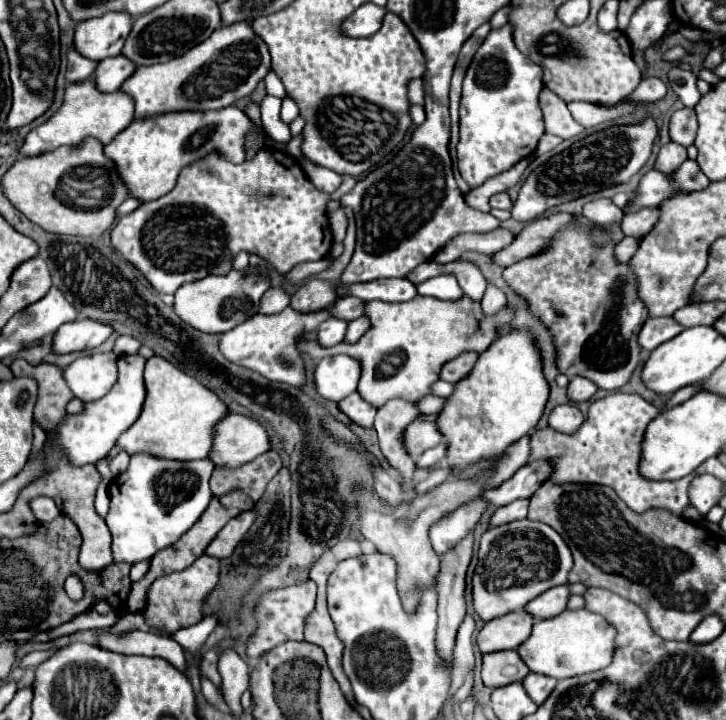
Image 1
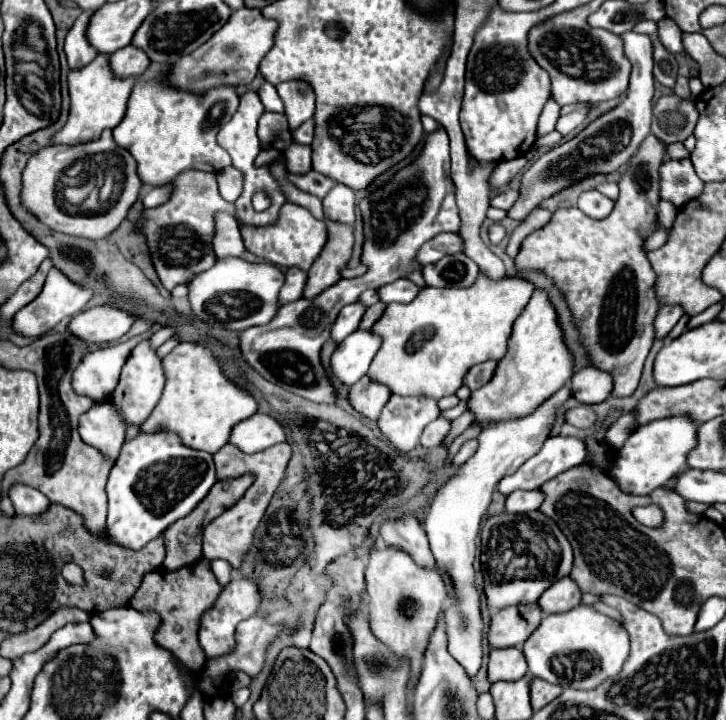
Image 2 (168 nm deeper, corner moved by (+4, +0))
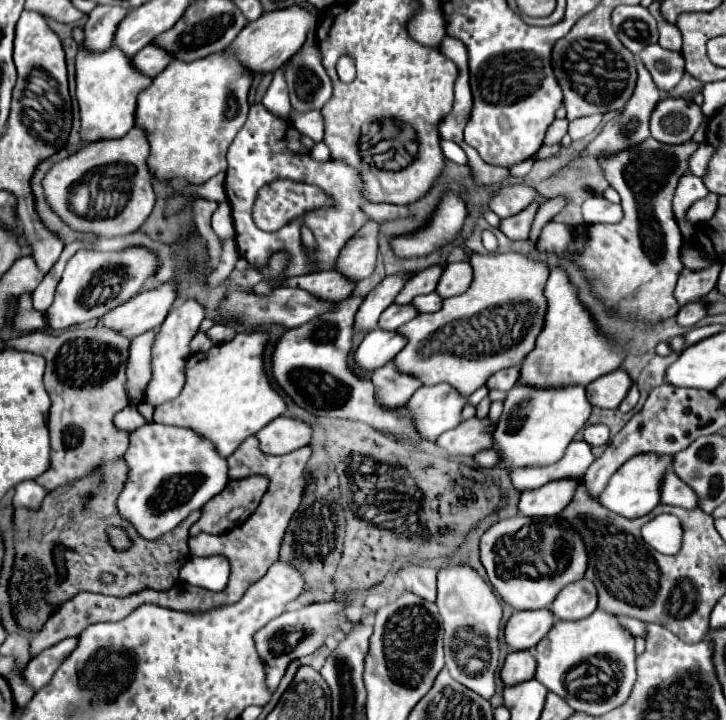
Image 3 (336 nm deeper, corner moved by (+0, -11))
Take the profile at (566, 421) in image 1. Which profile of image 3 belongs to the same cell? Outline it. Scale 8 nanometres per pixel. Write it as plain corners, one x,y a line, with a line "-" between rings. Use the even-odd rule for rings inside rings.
588,425
584,429
584,441
592,447
600,447
608,443
608,427
606,425

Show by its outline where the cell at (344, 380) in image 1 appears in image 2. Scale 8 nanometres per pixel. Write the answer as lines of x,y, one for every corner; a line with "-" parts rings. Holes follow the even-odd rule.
370,330
352,332
342,344
338,344
336,352
330,358
332,376
338,378
344,386
356,384
366,372
380,348
380,338

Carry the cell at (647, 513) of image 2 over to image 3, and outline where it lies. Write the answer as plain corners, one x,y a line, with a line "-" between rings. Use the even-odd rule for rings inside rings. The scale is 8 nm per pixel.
658,515
642,527
642,539
664,555
676,555
682,547
682,525
676,515

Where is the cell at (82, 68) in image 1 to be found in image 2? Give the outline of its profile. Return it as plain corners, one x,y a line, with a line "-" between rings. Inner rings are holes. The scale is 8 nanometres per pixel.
86,10
72,26
72,30
68,32
66,36
66,44
64,44
64,52
66,52
66,58
68,58
68,66
70,70
76,70
76,68
84,68
86,64
90,64
98,52
88,44
86,40
86,26
88,26
88,20
90,20
92,12

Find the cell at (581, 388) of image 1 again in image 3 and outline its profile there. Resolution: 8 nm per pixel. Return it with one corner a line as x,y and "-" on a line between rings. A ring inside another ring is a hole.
616,369
612,373
608,373
608,375
598,377
590,385
586,385
586,393
588,393
588,399
590,399
590,403
594,407
618,409
618,405
626,397
628,389
632,387
632,383
634,381
630,379
628,371

